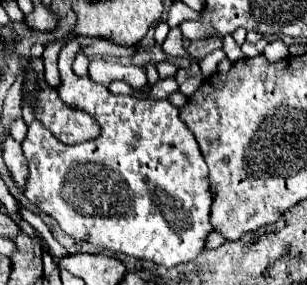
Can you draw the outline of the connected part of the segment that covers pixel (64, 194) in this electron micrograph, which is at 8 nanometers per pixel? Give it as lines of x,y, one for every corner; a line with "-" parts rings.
71,39
59,53
59,73
61,73
61,87
57,89
61,99
67,103
67,105
73,105
73,107
79,107
79,109
85,109
89,115
93,115
97,119
97,123
101,125
101,135
99,139
95,141
89,141
89,143
79,143
79,145
65,145
61,141
57,141
57,137
53,133
49,133
41,123
33,121
31,127
29,127
29,133
23,141
23,153
29,161
29,179
27,179
27,187
25,187
25,197
35,203
43,213
49,213
57,223
59,227
71,235
73,239
77,241
87,241
95,247
103,247
105,251
111,251
111,253
125,253
125,255
131,255
135,259
147,259
147,261
153,261
153,263
159,263
163,267
175,267
179,263
187,263
187,261
193,261
203,249
205,249
205,241
207,241
207,235
213,231
211,227
211,221
209,221
209,211
211,211
211,203
213,203
213,193
209,189
209,169
207,169
207,163
201,155
201,149
193,137
193,133
185,127
185,123
179,119
179,109
169,103
167,99
135,99
131,95
113,95
109,93
109,89
105,85
99,85
99,83
93,83
89,77
77,77
71,69
71,63
77,55
77,51
81,49
79,41
77,39

